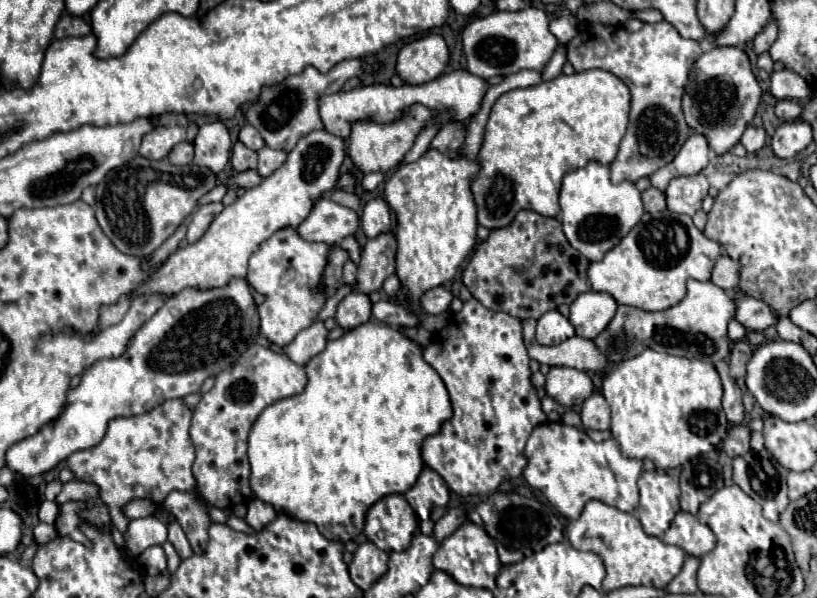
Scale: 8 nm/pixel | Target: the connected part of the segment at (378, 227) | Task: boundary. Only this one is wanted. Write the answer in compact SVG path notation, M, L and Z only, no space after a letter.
M375 198L365 204L361 216L361 228L367 238L373 238L391 228L391 210L383 198Z

